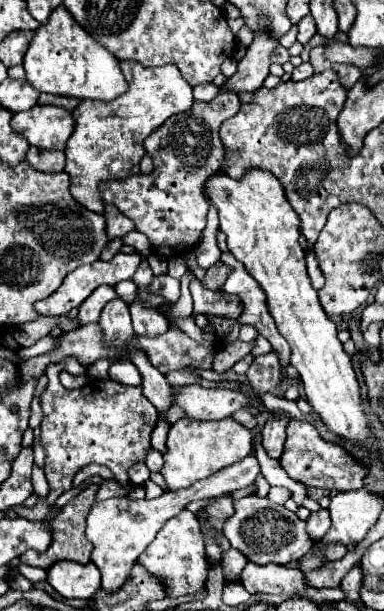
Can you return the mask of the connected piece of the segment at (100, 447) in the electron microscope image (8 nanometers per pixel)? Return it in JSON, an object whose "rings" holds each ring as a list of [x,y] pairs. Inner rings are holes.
{"rings":[[[68,357],[61,363],[51,365],[47,369],[49,385],[39,397],[45,413],[39,427],[41,445],[45,449],[45,475],[51,487],[51,493],[46,497],[46,502],[52,507],[47,519],[57,515],[59,509],[54,506],[56,500],[63,491],[71,489],[75,473],[89,463],[99,463],[109,467],[115,473],[115,479],[121,485],[127,485],[129,483],[127,469],[133,463],[145,461],[151,449],[149,437],[157,423],[157,411],[147,401],[147,397],[143,397],[141,385],[129,387],[113,379],[107,379],[99,381],[103,383],[103,393],[99,385],[69,391],[59,383],[59,374],[69,368],[73,375],[84,375],[87,372],[74,357]]]}

